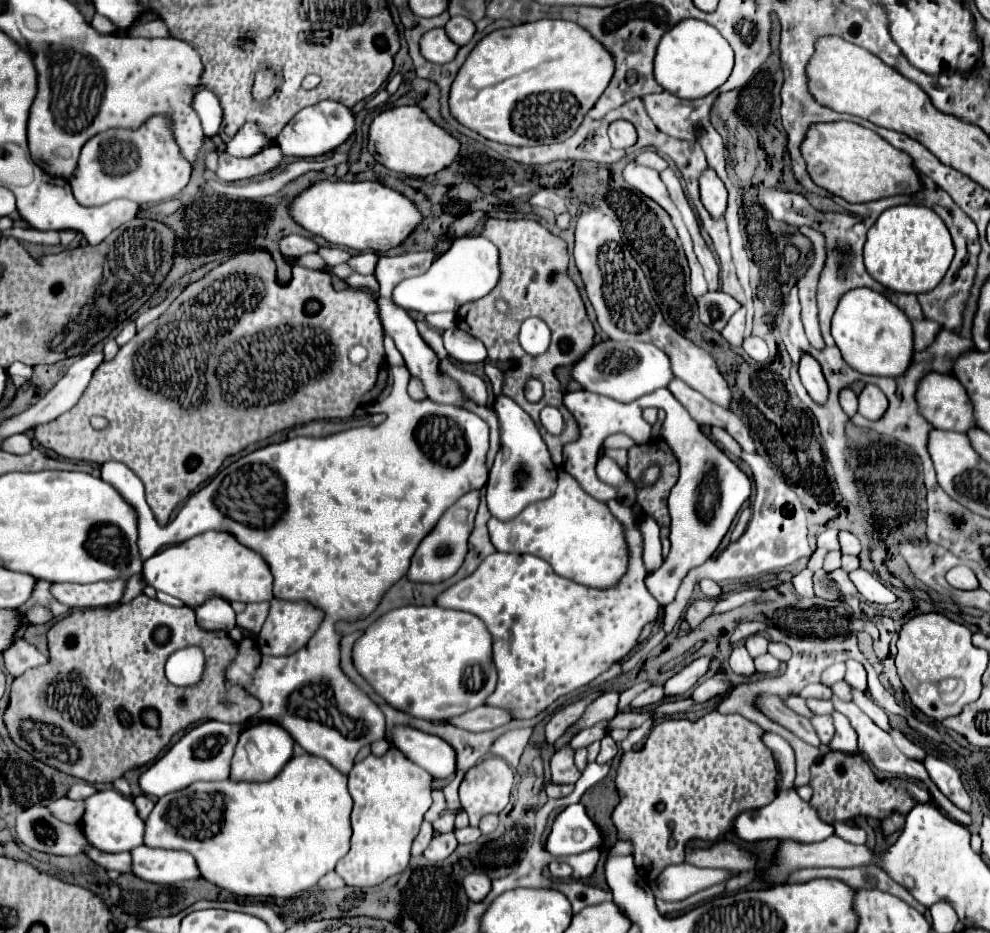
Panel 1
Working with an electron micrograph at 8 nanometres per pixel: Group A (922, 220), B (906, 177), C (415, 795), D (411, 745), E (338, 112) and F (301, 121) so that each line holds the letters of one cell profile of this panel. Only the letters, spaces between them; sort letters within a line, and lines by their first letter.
A
B
C
D
E F

